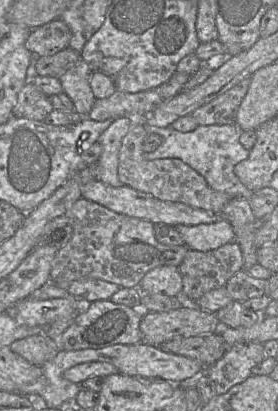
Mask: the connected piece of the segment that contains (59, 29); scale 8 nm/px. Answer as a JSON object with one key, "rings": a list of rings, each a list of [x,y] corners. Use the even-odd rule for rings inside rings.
{"rings":[[[61,19],[30,28],[26,48],[35,56],[50,56],[69,47],[71,31]]]}

